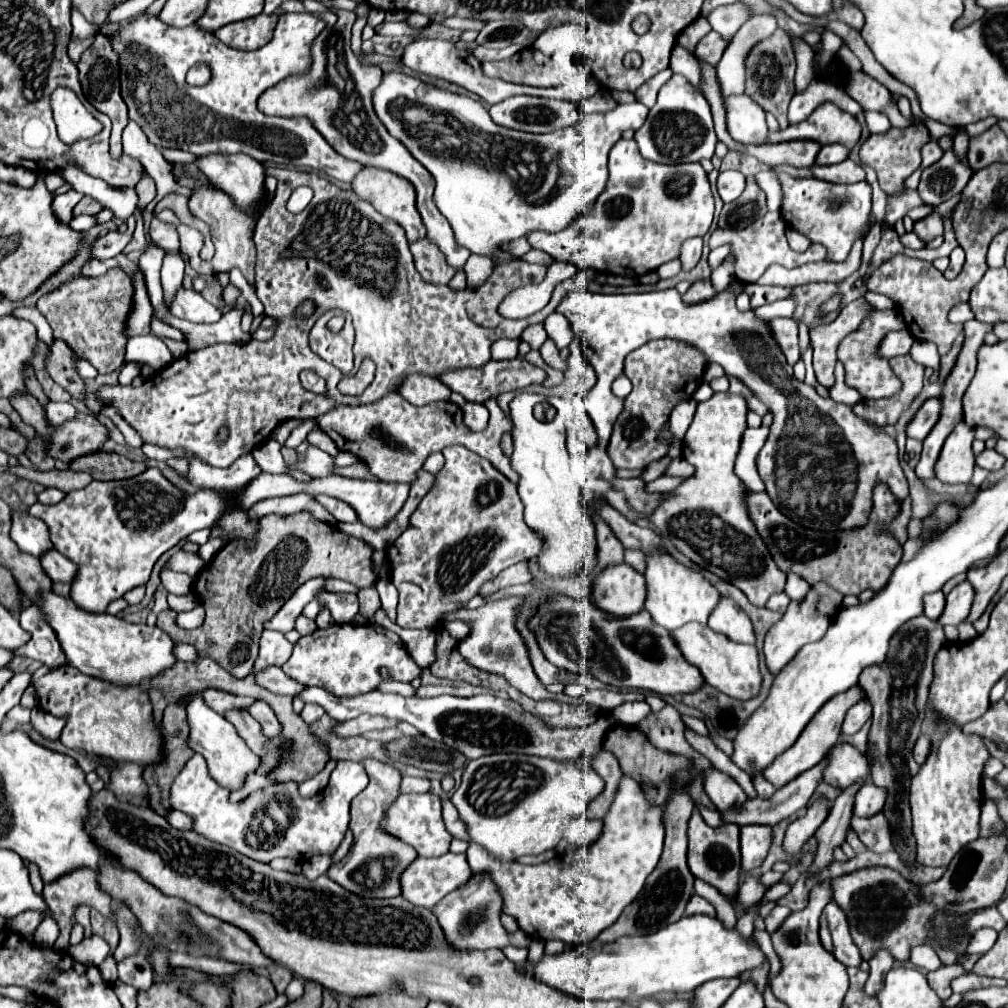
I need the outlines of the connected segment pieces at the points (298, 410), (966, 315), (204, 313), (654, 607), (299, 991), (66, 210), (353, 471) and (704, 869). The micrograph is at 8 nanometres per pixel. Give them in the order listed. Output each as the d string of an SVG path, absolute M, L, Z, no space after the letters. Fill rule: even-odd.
M266 167L266 175L274 175L278 179L276 197L272 201L272 211L264 211L256 223L254 229L254 245L256 245L256 295L264 305L264 313L272 319L276 319L276 331L270 341L248 341L246 345L238 343L218 343L210 345L198 351L190 351L186 357L180 357L154 373L152 377L144 379L140 387L122 387L122 385L102 385L98 387L96 395L102 403L102 407L114 407L124 417L126 423L130 423L146 443L154 443L166 449L184 447L190 453L198 455L200 459L208 461L212 467L230 467L238 457L244 453L250 453L256 445L268 441L272 431L278 427L278 423L288 419L310 419L318 417L320 413L326 413L332 409L332 405L344 401L350 405L364 405L378 401L384 393L396 391L400 381L408 377L408 373L424 373L438 377L438 373L446 371L446 367L480 367L486 365L490 357L490 347L494 341L508 337L508 339L520 339L522 331L528 325L542 323L560 303L564 297L564 283L556 285L552 293L552 301L536 315L530 315L526 319L502 319L498 313L500 299L504 299L510 291L540 283L546 277L546 265L540 263L526 263L522 259L496 265L492 275L480 285L480 287L466 287L466 289L450 289L448 285L432 285L426 283L415 268L413 255L408 249L408 239L404 229L382 217L370 203L362 201L352 191L342 191L334 183L330 183L324 177L318 177L316 173L302 173L302 171L290 171L290 169L278 169L278 167ZM298 185L308 185L314 189L314 201L308 205L306 211L292 215L286 211L286 201L290 193ZM302 301L314 301L314 313L310 317L296 317L296 309ZM340 307L346 313L352 315L352 323L356 327L356 343L353 345L354 367L360 367L360 361L364 357L372 357L376 363L376 377L368 385L368 389L358 395L356 399L348 399L338 391L338 381L344 377L340 369L334 365L328 365L322 357L310 351L308 345L308 331L326 312L326 309ZM312 369L328 383L328 397L314 395L300 387L300 371ZM228 425L230 437L226 445L216 445L216 431Z
M960 303L960 305L954 305L954 309L948 313L948 319L952 323L966 323L972 319L972 309L968 307L968 303Z
M180 287L174 293L170 313L192 323L216 323L222 317L222 309L208 303L198 291L186 287Z
M654 549L646 555L644 579L646 579L644 609L652 615L652 619L658 625L666 627L668 631L674 631L674 629L686 625L688 621L698 621L698 623L706 625L708 613L712 613L712 609L716 607L716 601L720 597L716 587L700 571L694 571L694 569L682 565L672 555L662 553L658 549Z
M294 977L294 979L289 983L288 987L285 990L285 994L288 997L288 1003L295 1001L296 999L300 998L304 993L304 984L299 983L304 982L303 979L299 977Z
M66 191L66 193L54 197L52 209L54 209L54 213L56 213L56 217L58 217L60 223L68 225L68 221L72 219L72 209L74 209L74 205L76 205L82 197L84 197L84 195L82 195L82 193L76 193L76 191Z
M354 463L354 465L348 465L348 467L336 467L336 471L338 471L338 475L344 475L344 477L372 479L372 473L368 473L368 467L360 465L360 463Z
M698 811L692 813L688 821L688 867L694 877L708 881L712 887L720 889L726 897L736 901L738 897L738 881L742 873L740 865L740 827L738 825L720 825L708 827Z

